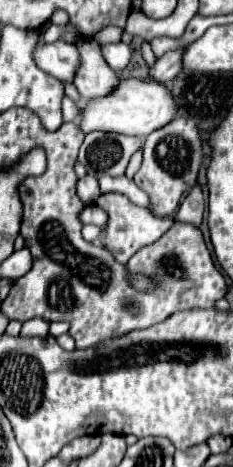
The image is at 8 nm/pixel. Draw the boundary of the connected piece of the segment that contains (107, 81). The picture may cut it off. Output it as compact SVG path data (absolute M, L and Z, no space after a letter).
M78 40L76 42L78 52L82 56L80 72L76 74L76 88L84 102L104 98L114 92L114 88L120 84L120 76L104 64L104 58L100 56L100 44L96 40Z

